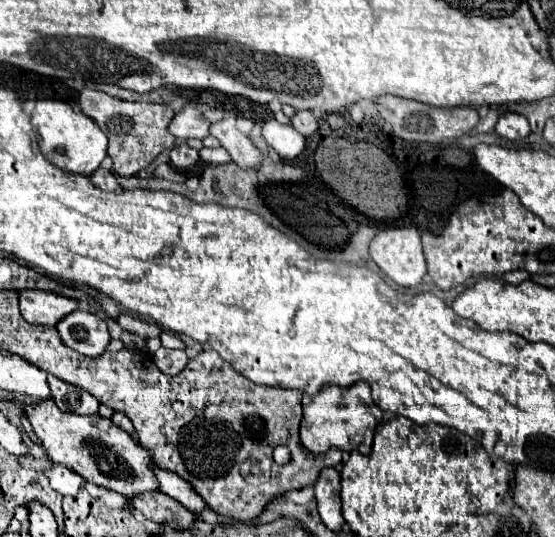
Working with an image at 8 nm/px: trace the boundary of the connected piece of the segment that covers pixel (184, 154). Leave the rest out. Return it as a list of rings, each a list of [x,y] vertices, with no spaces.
[[[177,144],[171,150],[171,164],[179,170],[187,170],[199,162],[199,152],[189,148],[187,144]]]

